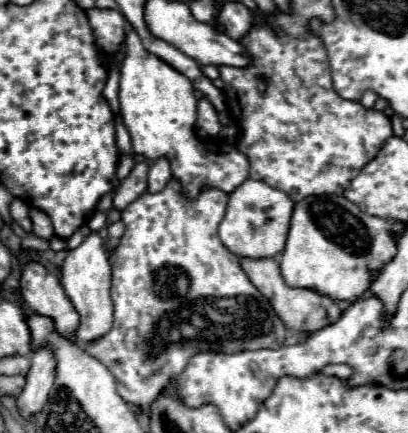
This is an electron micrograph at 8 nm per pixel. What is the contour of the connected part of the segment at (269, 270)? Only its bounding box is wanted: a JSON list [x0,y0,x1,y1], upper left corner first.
[241,259,341,333]

